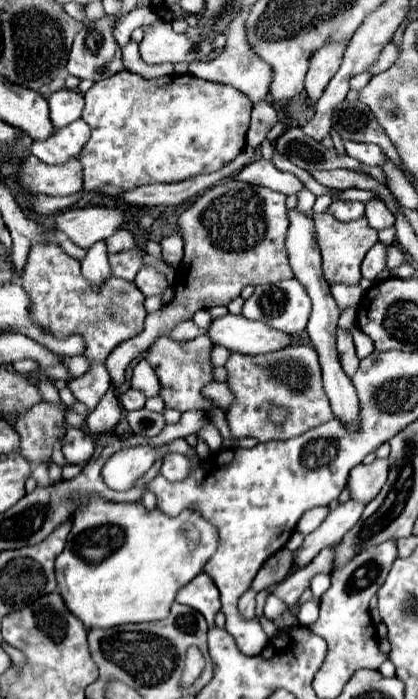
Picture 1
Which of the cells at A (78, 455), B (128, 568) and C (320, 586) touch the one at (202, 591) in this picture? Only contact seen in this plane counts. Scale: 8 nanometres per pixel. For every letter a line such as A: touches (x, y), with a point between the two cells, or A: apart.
A: apart
B: touches (186, 584)
C: apart

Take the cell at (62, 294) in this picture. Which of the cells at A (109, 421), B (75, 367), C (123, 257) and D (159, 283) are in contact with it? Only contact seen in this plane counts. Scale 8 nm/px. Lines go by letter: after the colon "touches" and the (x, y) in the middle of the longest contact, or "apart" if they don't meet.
A: touches (100, 400)
B: touches (88, 368)
C: touches (123, 278)
D: touches (139, 289)

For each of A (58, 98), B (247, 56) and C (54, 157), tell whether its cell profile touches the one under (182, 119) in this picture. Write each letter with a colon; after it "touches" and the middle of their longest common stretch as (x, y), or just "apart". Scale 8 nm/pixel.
A: touches (83, 107)
B: touches (224, 84)
C: touches (88, 136)

